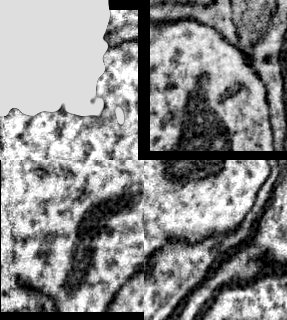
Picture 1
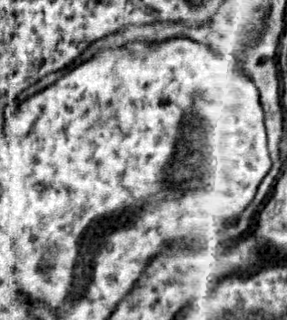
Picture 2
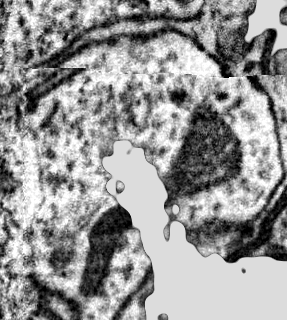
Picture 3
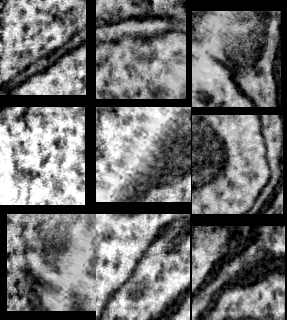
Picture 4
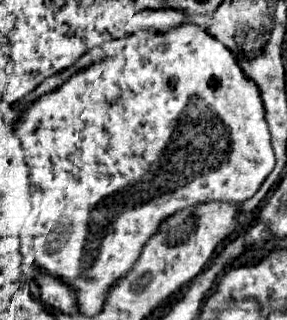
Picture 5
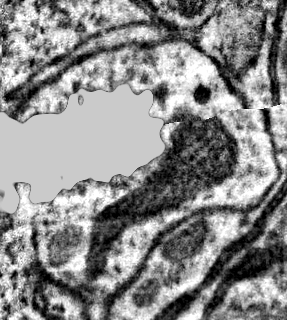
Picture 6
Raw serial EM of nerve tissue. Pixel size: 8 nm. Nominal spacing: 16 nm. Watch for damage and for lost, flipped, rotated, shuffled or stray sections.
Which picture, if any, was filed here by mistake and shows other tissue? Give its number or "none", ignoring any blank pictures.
none

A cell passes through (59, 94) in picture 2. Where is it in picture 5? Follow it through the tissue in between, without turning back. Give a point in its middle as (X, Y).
(141, 126)

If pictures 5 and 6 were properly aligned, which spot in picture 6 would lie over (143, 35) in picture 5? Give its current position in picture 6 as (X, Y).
(131, 47)

